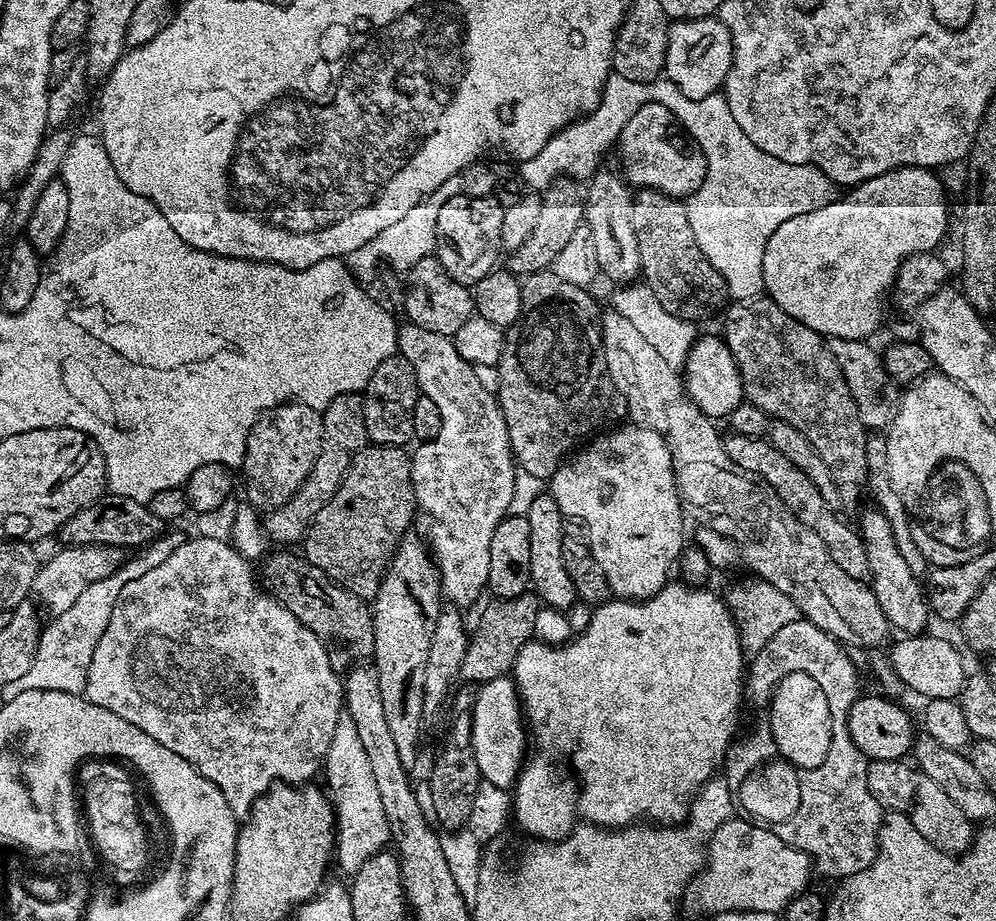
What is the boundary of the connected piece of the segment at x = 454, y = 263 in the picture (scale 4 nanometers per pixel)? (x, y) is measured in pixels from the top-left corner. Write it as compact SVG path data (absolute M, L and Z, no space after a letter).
M463 194L451 196L438 210L436 223L436 250L440 265L454 278L454 282L474 286L497 267L496 259L502 255L502 214L505 208L495 195L470 198Z

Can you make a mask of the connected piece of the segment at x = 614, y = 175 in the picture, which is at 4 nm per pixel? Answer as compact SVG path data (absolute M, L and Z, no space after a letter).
M598 170L592 175L592 179L587 181L588 196L583 197L584 202L584 223L587 224L592 237L594 238L594 251L598 254L598 262L603 279L608 280L624 280L620 282L632 282L635 276L641 275L640 271L640 251L638 250L638 234L634 234L634 206L632 198L633 189L627 180L619 171L604 172Z

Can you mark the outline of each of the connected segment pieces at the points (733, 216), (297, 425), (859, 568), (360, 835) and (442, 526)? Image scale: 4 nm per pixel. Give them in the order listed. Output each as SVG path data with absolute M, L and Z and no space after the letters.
M609 75L600 100L591 112L598 116L602 126L619 137L620 132L626 126L629 116L636 113L637 108L647 104L666 106L670 114L680 123L681 128L695 140L697 146L704 151L706 158L706 178L702 186L687 201L688 217L690 218L690 230L694 230L694 238L702 250L702 254L722 274L722 278L728 283L728 294L733 301L743 302L755 300L764 292L764 275L762 274L762 254L766 250L766 242L782 222L790 218L798 218L798 214L810 214L810 210L818 210L829 204L834 198L834 185L832 179L822 170L818 170L813 164L791 164L774 158L774 154L766 154L766 150L758 150L746 134L734 122L734 114L730 114L730 106L722 94L707 96L701 100L691 100L674 86L667 78L657 78L646 82L633 82L630 78Z
M285 402L261 412L248 435L242 465L244 488L248 491L247 503L256 510L271 510L292 499L310 474L323 438L321 413L309 404Z
M735 434L729 437L724 440L724 449L726 454L730 454L730 462L734 462L734 466L742 466L748 472L757 472L776 491L778 498L782 498L784 505L792 511L792 516L798 518L802 526L810 526L810 530L814 530L814 534L822 538L822 546L830 550L830 558L834 558L834 562L842 566L842 570L846 570L850 578L867 581L869 575L866 546L862 542L859 531L853 525L851 528L839 516L841 513L828 505L826 498L818 494L818 486L814 486L814 482L810 482L810 478L806 478L806 474L802 474L802 470L798 470L798 466L794 466L790 458L786 458L786 454L777 450L771 440L759 436Z
M341 711L338 726L334 726L334 738L330 742L330 750L324 756L322 776L328 779L333 788L330 800L336 813L336 842L334 845L334 864L347 874L355 874L362 862L370 862L374 854L385 851L389 847L390 837L386 810L382 810L382 797L378 794L378 786L374 783L374 773L370 771L370 758L366 758L366 749L358 739L358 729L354 726L354 718L350 718L348 711Z
M411 322L399 325L396 337L399 355L414 366L421 393L428 396L438 406L442 414L442 426L432 440L419 445L412 457L412 485L416 495L416 506L421 513L428 515L432 525L428 528L426 544L436 565L440 591L449 605L472 604L488 586L490 574L490 538L498 522L509 515L508 507L514 493L518 465L512 455L510 434L506 430L506 418L500 409L496 392L486 390L478 380L475 367L465 362L462 354L452 345L451 339L434 330L426 330Z

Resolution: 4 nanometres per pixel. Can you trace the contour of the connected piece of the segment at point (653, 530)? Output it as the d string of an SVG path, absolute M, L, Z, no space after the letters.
M616 426L597 435L583 445L584 452L577 451L571 458L565 459L552 476L550 491L565 517L582 525L594 558L606 574L609 593L622 600L648 600L669 583L672 563L675 565L681 559L686 548L685 509L680 493L676 491L676 475L672 469L668 441L649 428L624 427Z

